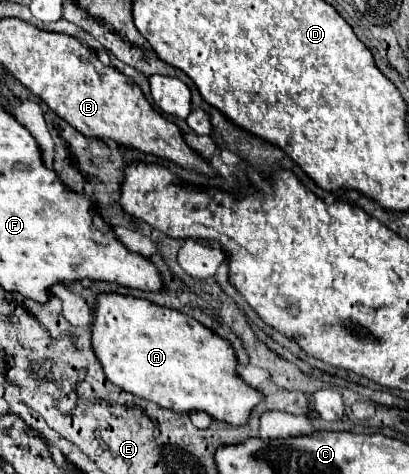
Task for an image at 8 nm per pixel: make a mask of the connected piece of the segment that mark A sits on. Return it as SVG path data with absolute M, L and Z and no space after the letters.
M102 292L96 296L92 350L106 378L122 390L174 412L204 410L212 418L240 426L262 394L236 374L236 356L228 340L194 318L150 300Z

